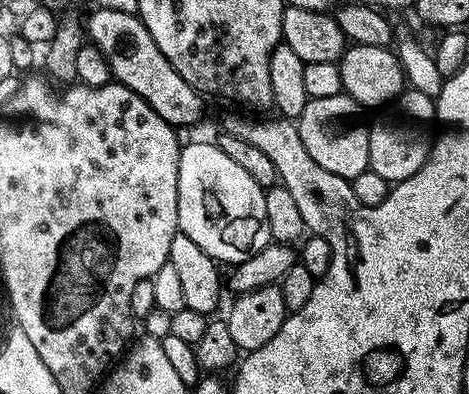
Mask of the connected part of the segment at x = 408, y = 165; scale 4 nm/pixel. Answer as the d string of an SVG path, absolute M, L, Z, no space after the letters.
M403 91L396 101L398 117L386 120L383 124L370 128L370 167L369 171L380 174L387 182L407 180L428 158L432 147L432 132L429 124L436 120L436 104L426 92Z

